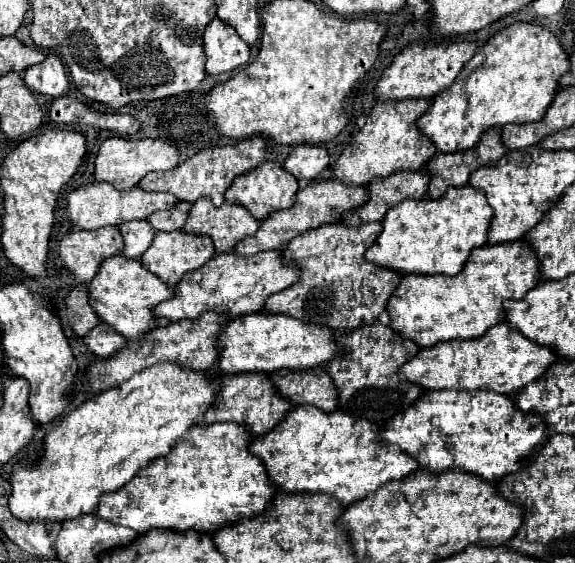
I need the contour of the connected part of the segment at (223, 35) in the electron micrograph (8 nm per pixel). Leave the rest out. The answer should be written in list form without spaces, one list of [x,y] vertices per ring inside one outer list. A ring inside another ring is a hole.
[[[218,17],[206,27],[204,33],[206,51],[206,73],[220,75],[228,73],[250,59],[250,47],[238,37],[236,29],[222,23]]]

